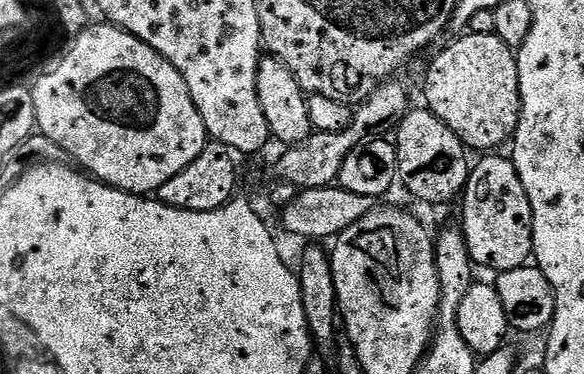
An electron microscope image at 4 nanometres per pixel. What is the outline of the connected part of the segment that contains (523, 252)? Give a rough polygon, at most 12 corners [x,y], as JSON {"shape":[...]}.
{"shape":[[509,156],[473,166],[461,228],[475,266],[534,251],[532,207]]}

